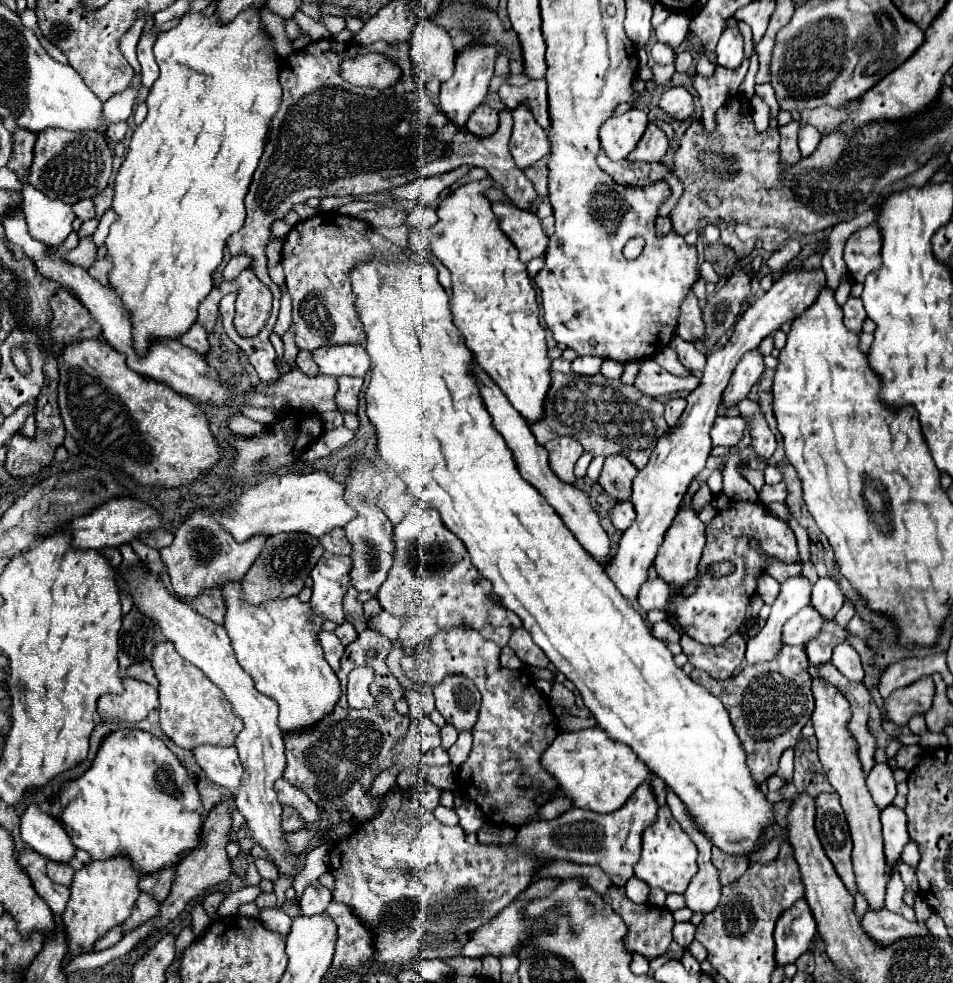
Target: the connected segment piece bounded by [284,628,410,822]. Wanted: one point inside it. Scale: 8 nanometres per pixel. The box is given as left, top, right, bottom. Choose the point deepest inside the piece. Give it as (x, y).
(334, 761)

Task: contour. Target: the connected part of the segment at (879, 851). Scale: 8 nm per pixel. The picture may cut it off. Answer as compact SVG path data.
M812 684L812 694L816 700L816 708L812 712L812 724L818 738L818 756L822 762L822 768L834 786L834 790L840 796L842 808L846 812L846 820L850 826L850 836L854 842L852 850L852 864L856 874L858 892L866 898L868 906L872 910L886 908L884 896L886 896L886 854L882 848L882 826L880 826L880 808L874 804L868 788L866 778L862 774L862 764L858 760L858 754L854 754L854 738L846 730L846 722L850 720L850 706L848 700L838 692L832 684Z

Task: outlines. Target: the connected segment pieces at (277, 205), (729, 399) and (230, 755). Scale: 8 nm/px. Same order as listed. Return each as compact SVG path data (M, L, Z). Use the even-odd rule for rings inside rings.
M330 38L310 42L302 50L290 54L280 66L280 84L284 90L282 106L272 120L262 160L246 194L246 224L226 242L230 254L252 254L252 272L270 288L274 296L274 312L268 320L268 326L254 340L240 338L232 324L236 294L226 294L220 300L220 314L226 334L250 358L250 364L264 382L278 378L274 366L276 352L268 336L272 334L280 310L280 288L266 272L266 246L274 240L272 224L284 220L296 204L306 204L306 200L312 196L358 198L378 192L384 180L416 172L428 162L428 158L436 160L440 156L438 152L444 152L444 172L464 164L486 168L490 176L502 184L510 200L524 210L528 210L530 202L536 198L532 182L514 164L508 150L512 134L512 110L504 108L500 112L500 126L492 136L474 136L468 132L468 128L456 128L456 124L450 124L446 114L440 112L430 100L430 92L416 84L408 50L408 42L376 42L370 46L360 46L356 42L336 42ZM370 52L392 58L402 70L400 80L388 90L356 88L340 76L340 64L348 60L348 56Z
M798 268L792 272L784 272L782 278L776 280L774 286L740 316L730 340L722 348L714 350L708 356L704 374L700 378L700 386L688 394L688 398L686 398L688 406L686 406L684 414L680 416L678 424L658 438L656 448L650 456L650 462L634 478L630 502L636 508L636 520L622 534L616 554L606 562L606 568L604 568L608 578L616 584L616 588L620 590L620 594L626 600L634 602L638 598L640 586L648 580L648 568L652 566L652 562L656 558L658 544L662 542L664 532L670 528L674 516L678 514L678 506L682 502L684 492L688 490L688 486L696 478L696 474L704 468L706 458L710 456L710 450L712 450L710 430L718 416L720 402L724 408L730 408L730 406L736 406L740 400L748 398L752 386L758 382L758 378L764 372L762 356L756 352L758 344L766 336L770 336L774 330L778 330L782 324L792 322L798 314L802 314L816 300L818 290L820 290L820 286L824 286L824 282L826 282L826 276L822 270L804 272Z
M198 746L192 750L196 756L196 762L206 772L208 780L212 780L218 786L224 786L232 792L238 790L242 784L242 772L246 772L244 764L238 758L238 752L234 746L218 748L218 746Z

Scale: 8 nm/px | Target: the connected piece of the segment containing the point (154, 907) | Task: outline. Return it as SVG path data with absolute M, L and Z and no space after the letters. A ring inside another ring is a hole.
M140 894L138 900L136 900L136 904L134 904L134 912L130 914L130 920L126 920L122 924L124 932L130 932L136 926L140 926L142 922L150 920L152 916L156 916L158 908L160 908L160 902L152 894Z

